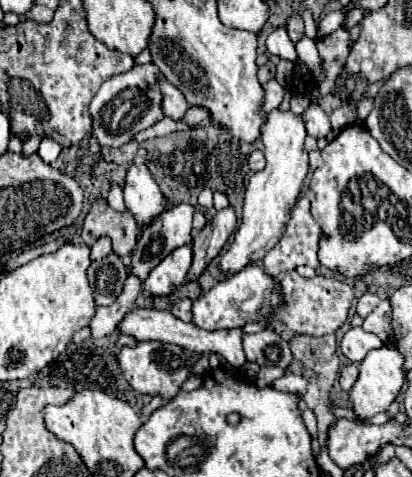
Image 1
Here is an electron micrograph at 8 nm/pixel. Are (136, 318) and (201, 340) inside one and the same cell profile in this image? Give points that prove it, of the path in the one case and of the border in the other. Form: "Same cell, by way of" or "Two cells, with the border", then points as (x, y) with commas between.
Same cell, by way of (163, 333)

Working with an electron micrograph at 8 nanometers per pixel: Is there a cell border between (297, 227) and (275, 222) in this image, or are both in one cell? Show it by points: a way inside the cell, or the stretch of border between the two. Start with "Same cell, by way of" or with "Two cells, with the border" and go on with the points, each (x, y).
Two cells, with the border (258, 264), (277, 245), (279, 239), (283, 236), (290, 219), (291, 209), (295, 206), (297, 199), (302, 193)

